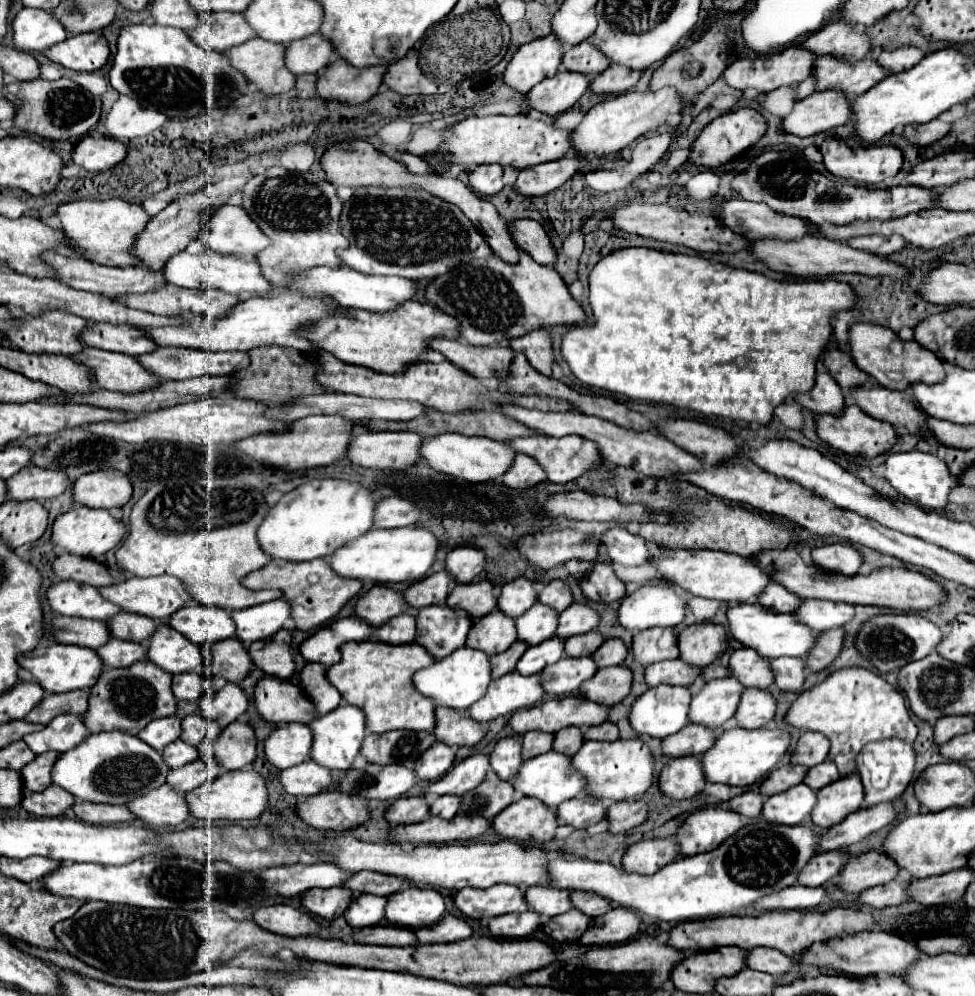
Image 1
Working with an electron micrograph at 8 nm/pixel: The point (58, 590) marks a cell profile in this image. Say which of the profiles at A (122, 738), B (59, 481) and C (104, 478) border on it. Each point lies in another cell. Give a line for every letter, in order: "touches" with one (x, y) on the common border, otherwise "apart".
A: apart
B: apart
C: apart

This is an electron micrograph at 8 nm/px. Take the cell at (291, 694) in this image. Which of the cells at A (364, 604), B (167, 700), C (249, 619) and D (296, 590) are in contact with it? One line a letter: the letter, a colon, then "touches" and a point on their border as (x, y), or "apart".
A: apart
B: apart
C: apart
D: apart

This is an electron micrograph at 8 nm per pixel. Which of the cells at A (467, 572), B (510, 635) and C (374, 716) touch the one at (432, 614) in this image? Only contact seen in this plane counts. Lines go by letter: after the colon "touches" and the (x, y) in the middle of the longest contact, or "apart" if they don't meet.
A: apart
B: touches (468, 632)
C: touches (425, 649)

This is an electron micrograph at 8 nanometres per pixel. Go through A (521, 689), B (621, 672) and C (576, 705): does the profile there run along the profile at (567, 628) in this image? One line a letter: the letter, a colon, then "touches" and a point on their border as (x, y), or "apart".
A: apart
B: apart
C: apart

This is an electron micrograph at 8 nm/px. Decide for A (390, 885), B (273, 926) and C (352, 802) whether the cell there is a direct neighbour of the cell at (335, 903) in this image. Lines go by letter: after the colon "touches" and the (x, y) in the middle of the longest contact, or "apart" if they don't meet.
A: touches (348, 889)
B: touches (311, 915)
C: apart

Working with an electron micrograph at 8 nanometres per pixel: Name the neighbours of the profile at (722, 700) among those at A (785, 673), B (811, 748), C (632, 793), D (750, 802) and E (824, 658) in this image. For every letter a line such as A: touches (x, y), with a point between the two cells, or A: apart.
A: apart
B: apart
C: apart
D: apart
E: apart

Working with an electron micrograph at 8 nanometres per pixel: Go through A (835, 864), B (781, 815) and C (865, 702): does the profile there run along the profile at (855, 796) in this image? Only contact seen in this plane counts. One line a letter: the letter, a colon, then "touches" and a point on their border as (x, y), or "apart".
A: apart
B: touches (813, 807)
C: touches (847, 775)

